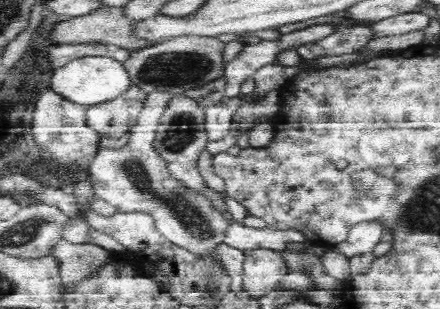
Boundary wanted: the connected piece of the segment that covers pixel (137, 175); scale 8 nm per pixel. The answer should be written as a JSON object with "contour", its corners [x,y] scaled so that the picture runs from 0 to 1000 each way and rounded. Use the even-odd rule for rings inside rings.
{"contour":[[[348,298],[334,307],[334,320],[330,320],[330,340],[325,346],[325,359],[320,359],[320,372],[316,372],[316,385],[311,392],[311,405],[298,417],[298,430],[302,430],[300,440],[300,469],[289,485],[275,485],[275,489],[248,489],[248,485],[234,485],[223,482],[214,505],[214,521],[209,534],[202,540],[202,570],[209,579],[211,612],[214,612],[214,631],[218,638],[225,638],[230,644],[236,644],[252,663],[257,663],[264,673],[266,686],[280,686],[280,689],[334,689],[348,699],[348,709],[352,712],[355,738],[366,751],[384,780],[411,793],[434,812],[452,816],[461,825],[466,822],[480,822],[484,832],[489,832],[486,819],[482,819],[482,806],[502,783],[511,783],[511,767],[516,767],[516,754],[520,748],[523,722],[520,712],[511,709],[507,702],[507,686],[498,683],[489,663],[484,663],[484,650],[470,631],[464,631],[457,618],[443,618],[443,612],[434,612],[430,605],[420,605],[409,586],[398,586],[395,573],[386,563],[386,553],[382,550],[380,531],[373,524],[373,515],[352,489],[348,485],[348,450],[352,450],[352,430],[357,408],[361,405],[361,395],[366,392],[366,379],[370,379],[370,366],[375,366],[375,353],[384,333],[389,333],[389,320],[393,314],[400,314],[402,307],[389,304],[389,298]]]}

